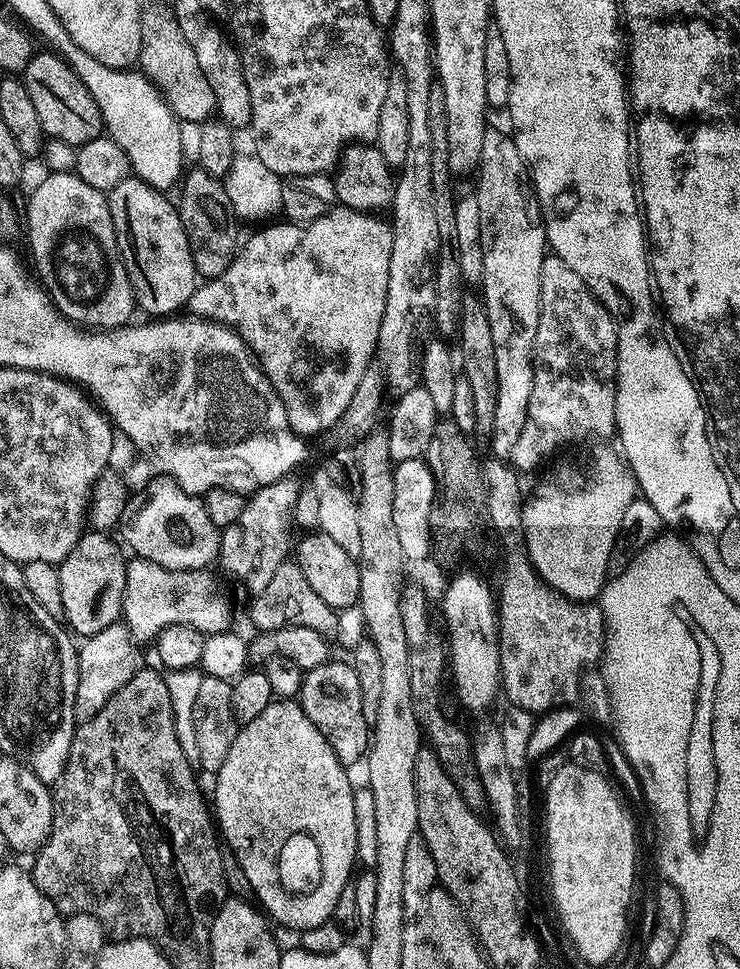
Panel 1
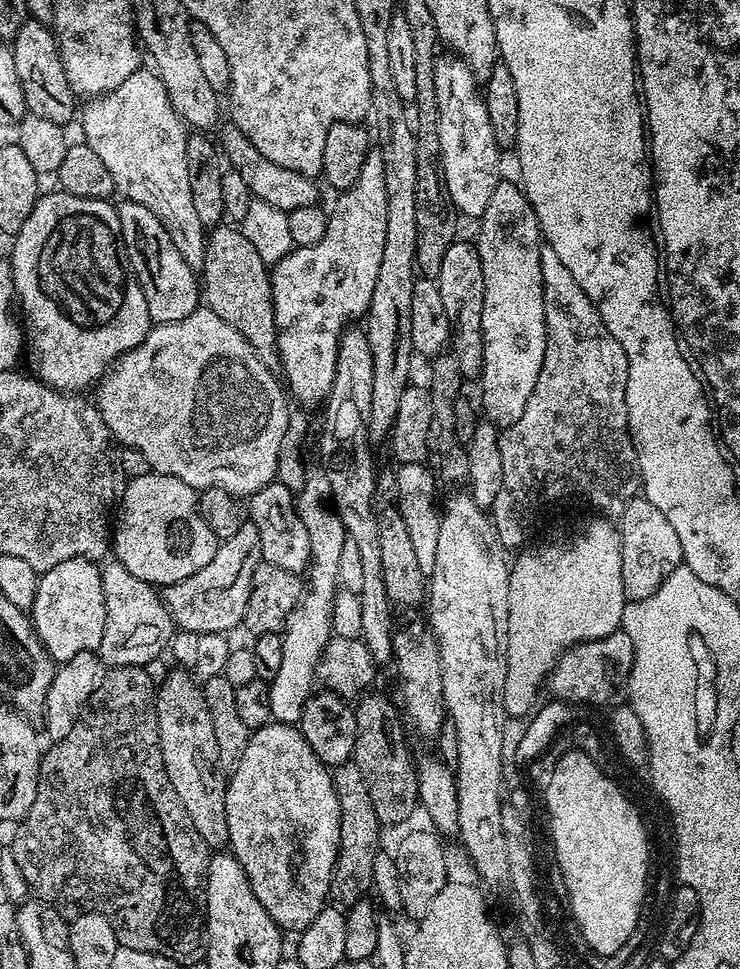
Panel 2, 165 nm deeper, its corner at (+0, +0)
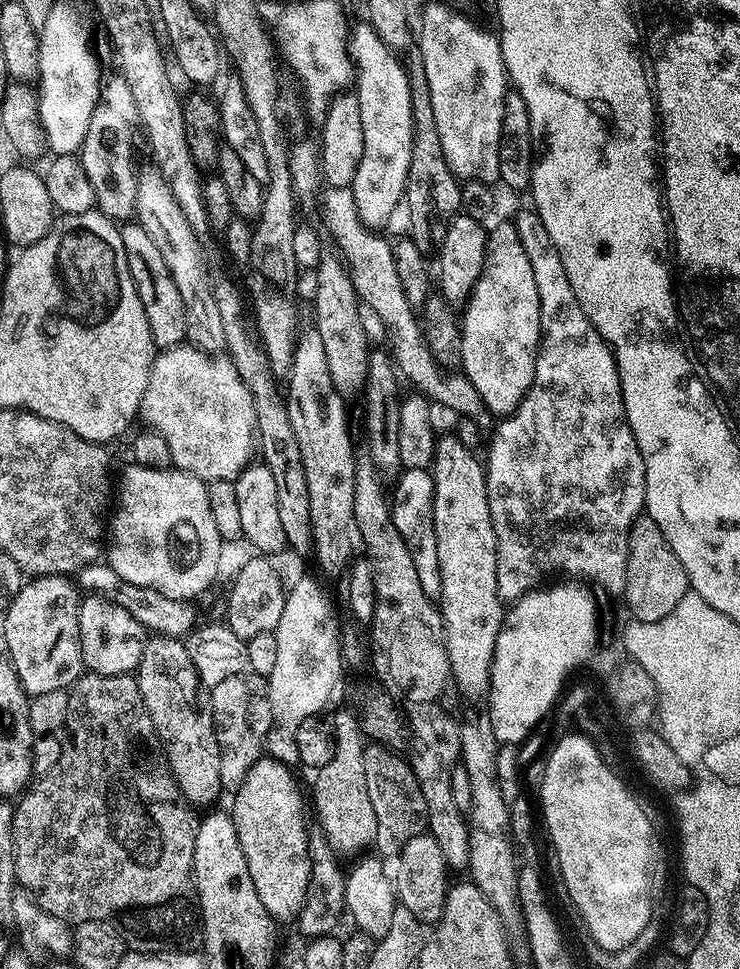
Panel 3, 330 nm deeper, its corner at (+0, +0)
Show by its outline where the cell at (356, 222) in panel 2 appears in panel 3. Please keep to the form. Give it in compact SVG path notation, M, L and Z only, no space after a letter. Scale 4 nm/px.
M367 22L361 24L353 23L348 33L348 54L352 57L352 67L354 69L354 91L358 102L360 103L360 113L362 114L362 162L358 162L358 174L354 174L354 182L352 183L352 193L354 194L354 202L358 206L361 218L365 224L369 226L380 226L376 224L384 224L388 220L388 216L392 216L396 212L396 207L401 207L404 198L404 187L408 184L408 167L410 166L410 158L412 157L412 103L410 102L410 86L408 85L408 74L405 65L402 63L393 49L386 46L386 42L382 40L372 29L372 25Z

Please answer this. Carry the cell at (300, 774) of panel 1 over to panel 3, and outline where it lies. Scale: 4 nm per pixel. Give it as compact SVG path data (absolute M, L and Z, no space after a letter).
M262 758L250 770L246 782L231 797L230 815L234 830L238 834L238 846L246 854L246 866L250 866L250 879L254 881L254 890L262 898L262 906L271 914L272 919L283 922L299 917L302 902L306 898L306 886L310 882L310 858L308 857L309 827L304 826L304 804L300 790L285 765L271 758Z

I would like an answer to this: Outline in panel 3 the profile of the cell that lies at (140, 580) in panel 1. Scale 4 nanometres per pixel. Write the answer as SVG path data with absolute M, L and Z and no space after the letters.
M85 595L78 610L78 634L82 646L84 667L89 672L107 676L127 676L135 673L142 658L146 630L126 610L104 596Z

